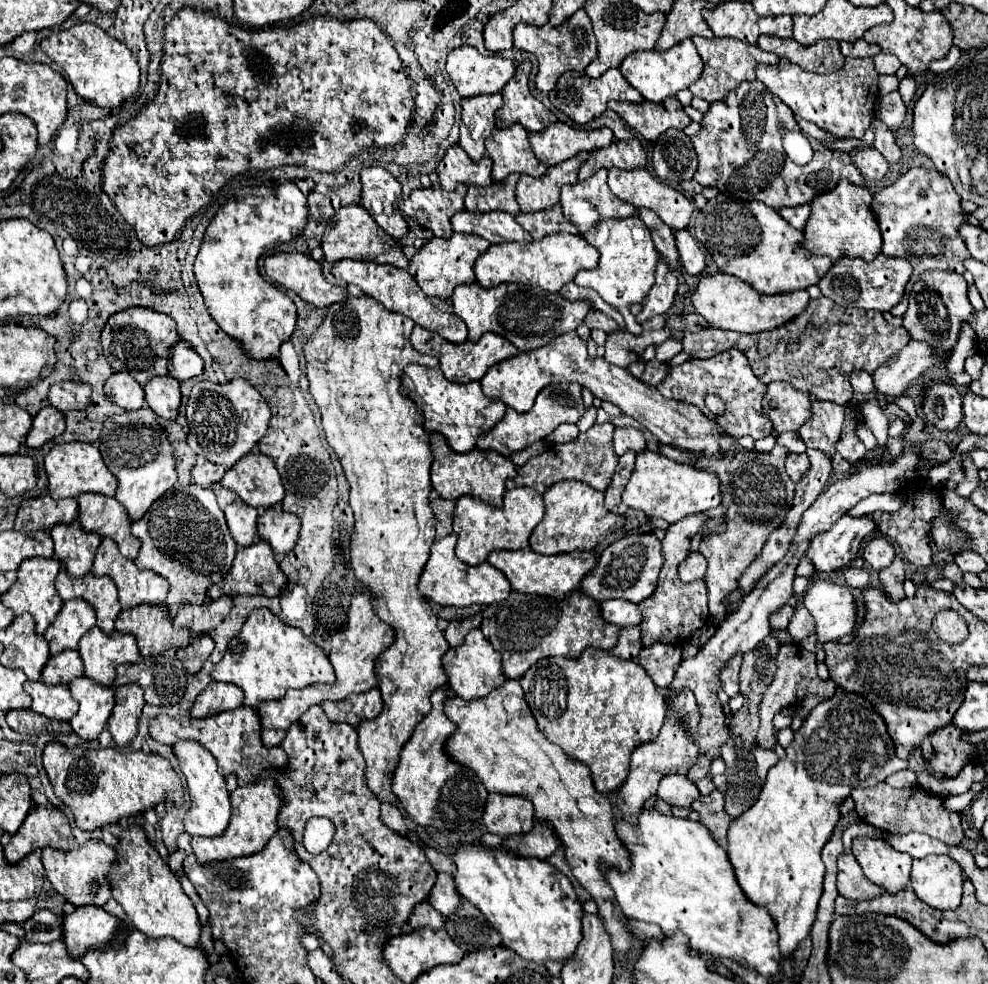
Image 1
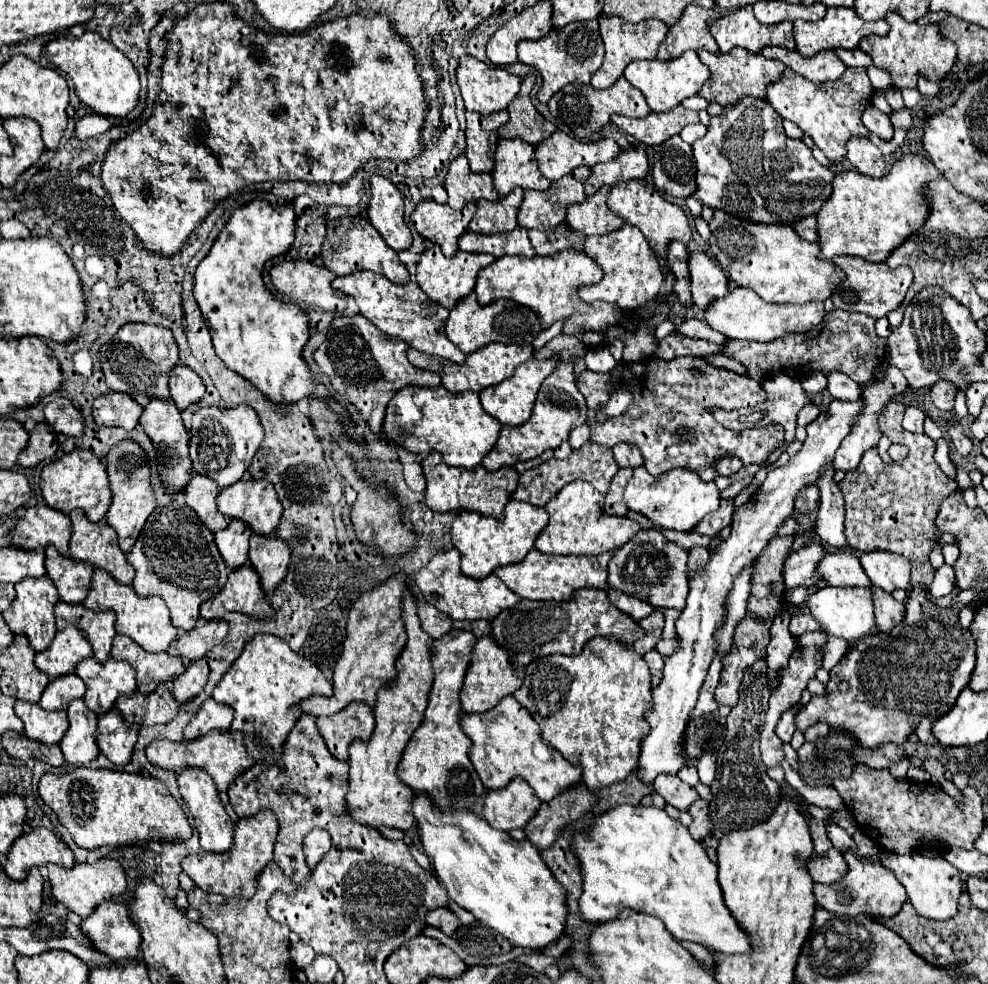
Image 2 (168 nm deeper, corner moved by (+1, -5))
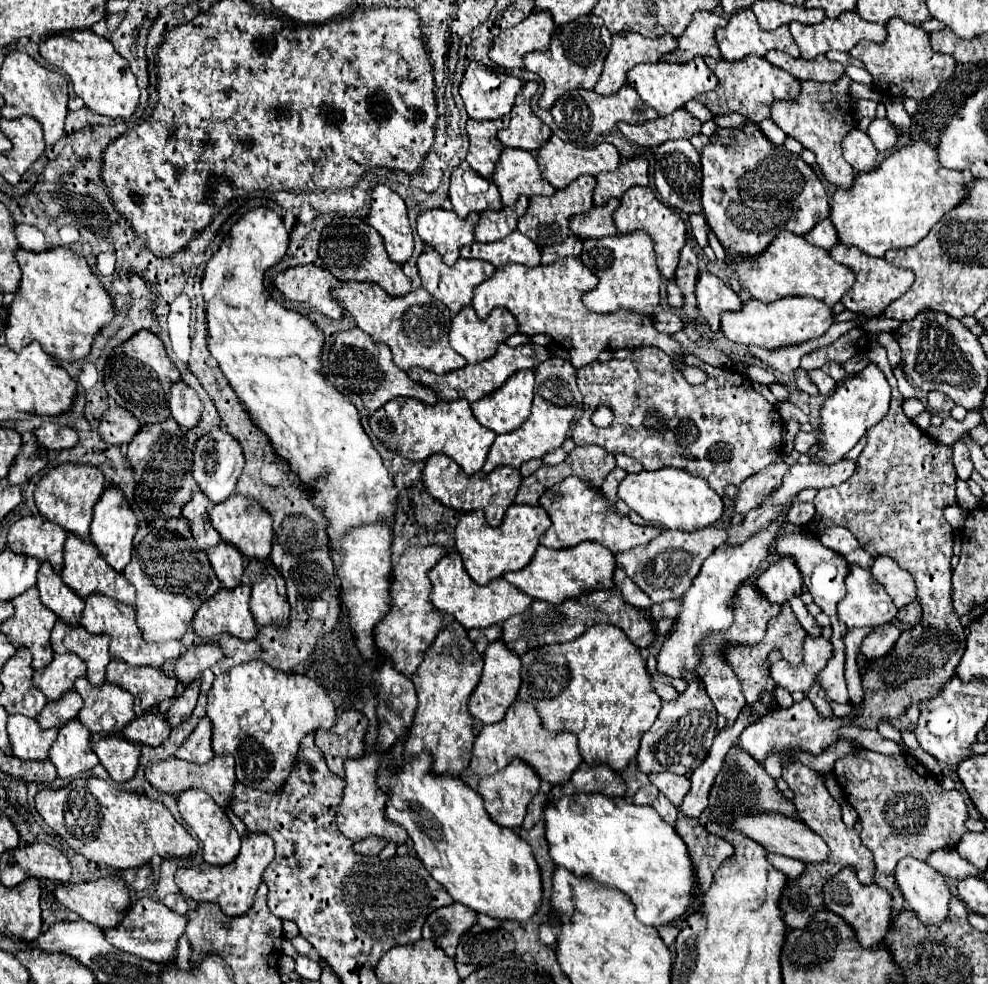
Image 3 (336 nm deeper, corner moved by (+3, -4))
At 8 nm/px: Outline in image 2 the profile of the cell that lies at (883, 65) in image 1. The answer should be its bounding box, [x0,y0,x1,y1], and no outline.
[867,65,891,89]

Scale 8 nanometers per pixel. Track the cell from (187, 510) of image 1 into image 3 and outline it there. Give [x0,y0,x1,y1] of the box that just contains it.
[123,516,219,644]

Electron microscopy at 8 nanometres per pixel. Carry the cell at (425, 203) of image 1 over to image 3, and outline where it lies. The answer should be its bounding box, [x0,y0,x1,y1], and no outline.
[417,208,479,266]

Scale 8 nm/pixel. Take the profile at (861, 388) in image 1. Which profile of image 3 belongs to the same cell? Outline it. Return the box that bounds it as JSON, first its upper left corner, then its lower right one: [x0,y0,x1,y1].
[809,370,835,394]

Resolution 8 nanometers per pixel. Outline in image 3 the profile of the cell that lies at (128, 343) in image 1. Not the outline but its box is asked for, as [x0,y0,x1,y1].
[105,330,179,424]

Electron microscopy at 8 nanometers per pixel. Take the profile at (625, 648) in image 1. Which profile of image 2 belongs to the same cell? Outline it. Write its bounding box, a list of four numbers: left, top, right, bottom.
[633,611,663,657]

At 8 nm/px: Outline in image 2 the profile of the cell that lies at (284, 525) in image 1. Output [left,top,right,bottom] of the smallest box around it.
[249,535,291,593]

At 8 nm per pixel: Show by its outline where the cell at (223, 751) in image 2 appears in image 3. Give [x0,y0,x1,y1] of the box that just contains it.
[145,754,237,808]

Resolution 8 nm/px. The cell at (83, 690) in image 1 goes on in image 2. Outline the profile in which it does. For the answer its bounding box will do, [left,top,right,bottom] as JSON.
[59,699,99,765]

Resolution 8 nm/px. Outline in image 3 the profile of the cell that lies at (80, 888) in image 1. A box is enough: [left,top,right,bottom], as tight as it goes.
[55,878,131,928]

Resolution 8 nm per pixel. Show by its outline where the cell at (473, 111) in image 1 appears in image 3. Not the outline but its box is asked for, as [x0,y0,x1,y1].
[467,116,509,178]

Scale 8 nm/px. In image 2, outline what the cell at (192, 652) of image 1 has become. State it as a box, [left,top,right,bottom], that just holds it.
[173,659,209,703]

